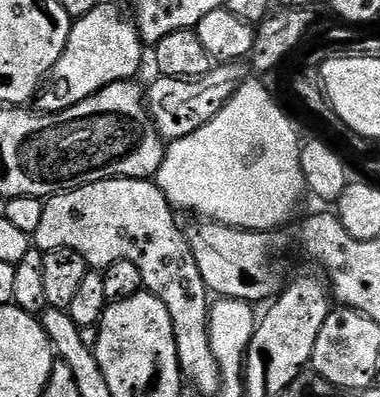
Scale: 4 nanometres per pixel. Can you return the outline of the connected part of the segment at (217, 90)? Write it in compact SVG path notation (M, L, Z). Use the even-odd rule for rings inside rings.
M240 62L237 64L221 64L212 67L211 71L199 76L195 80L182 80L176 76L160 76L154 77L155 81L145 88L145 99L147 101L147 112L151 119L155 122L155 128L158 130L160 136L164 141L170 142L173 140L180 140L189 134L193 134L197 130L201 130L201 126L205 126L211 119L220 112L225 105L233 98L233 94L247 83L249 79L249 68L246 63Z

